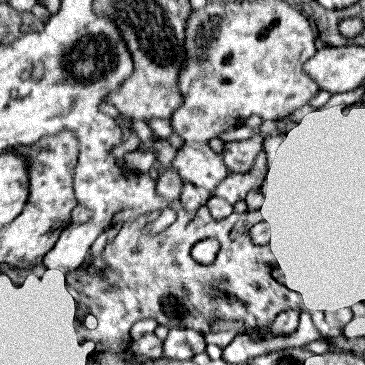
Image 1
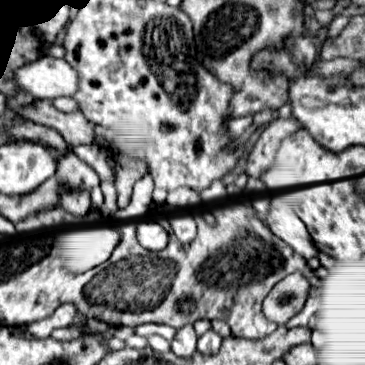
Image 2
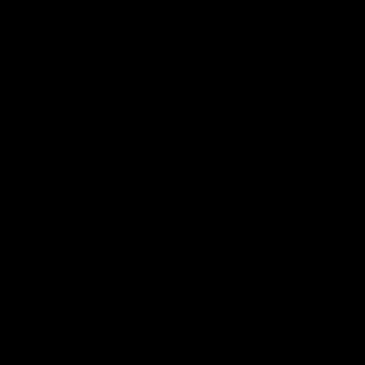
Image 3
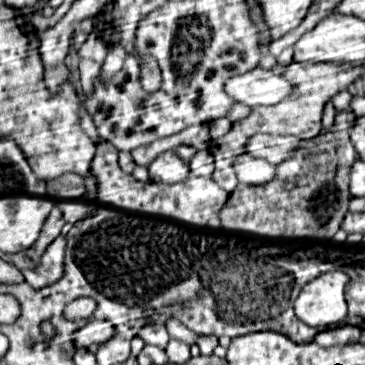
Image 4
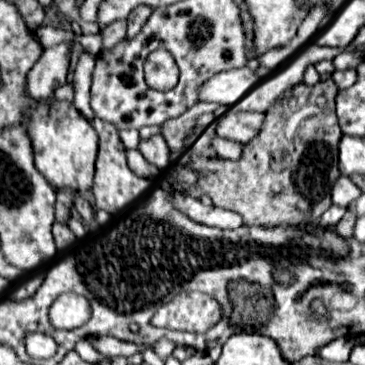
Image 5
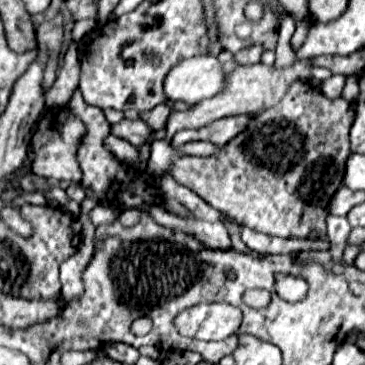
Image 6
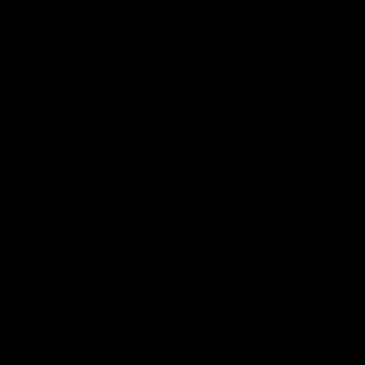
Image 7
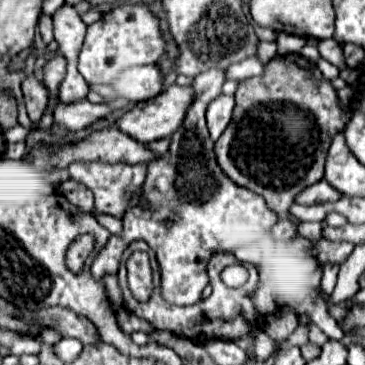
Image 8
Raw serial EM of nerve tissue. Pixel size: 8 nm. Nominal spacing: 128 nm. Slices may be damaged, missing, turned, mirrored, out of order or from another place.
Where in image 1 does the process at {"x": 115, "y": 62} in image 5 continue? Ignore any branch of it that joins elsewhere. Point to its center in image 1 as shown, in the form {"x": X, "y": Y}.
{"x": 246, "y": 59}

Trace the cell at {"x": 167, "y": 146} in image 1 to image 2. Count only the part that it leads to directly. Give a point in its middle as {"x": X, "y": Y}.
{"x": 263, "y": 154}

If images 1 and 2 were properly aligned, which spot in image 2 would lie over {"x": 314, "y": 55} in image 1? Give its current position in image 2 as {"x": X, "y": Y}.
{"x": 53, "y": 65}

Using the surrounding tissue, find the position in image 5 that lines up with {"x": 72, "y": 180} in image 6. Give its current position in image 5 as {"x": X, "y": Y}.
{"x": 82, "y": 192}

